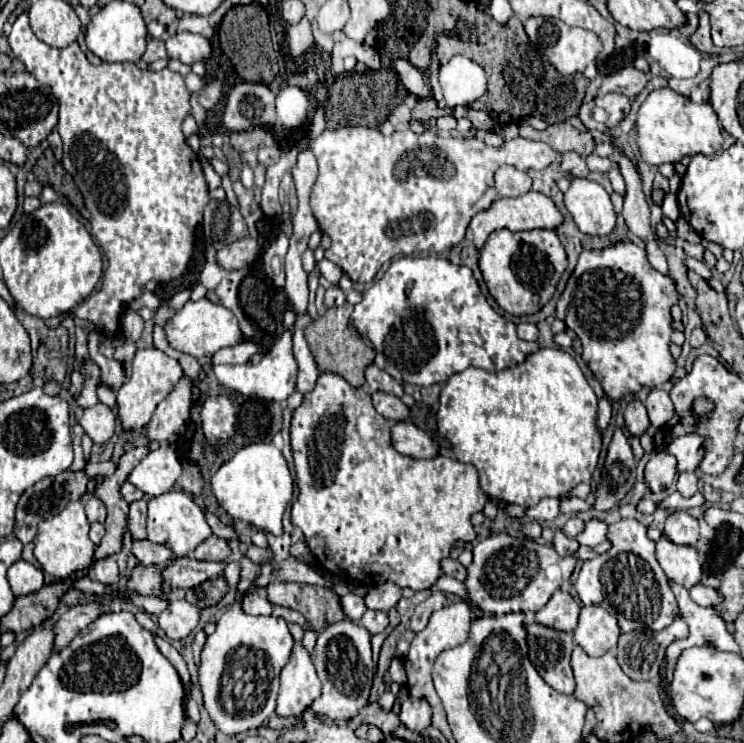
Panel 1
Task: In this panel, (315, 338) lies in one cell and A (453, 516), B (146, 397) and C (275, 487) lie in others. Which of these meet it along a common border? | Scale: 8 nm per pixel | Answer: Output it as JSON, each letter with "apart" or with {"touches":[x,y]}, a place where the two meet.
{"A":{"touches":[343,378]},"B":"apart","C":"apart"}

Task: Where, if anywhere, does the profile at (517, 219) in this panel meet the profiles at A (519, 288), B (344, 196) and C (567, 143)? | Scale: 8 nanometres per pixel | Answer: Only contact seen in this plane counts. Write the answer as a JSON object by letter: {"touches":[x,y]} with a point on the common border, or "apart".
{"A":{"touches":[514,231]},"B":{"touches":[477,212]},"C":"apart"}

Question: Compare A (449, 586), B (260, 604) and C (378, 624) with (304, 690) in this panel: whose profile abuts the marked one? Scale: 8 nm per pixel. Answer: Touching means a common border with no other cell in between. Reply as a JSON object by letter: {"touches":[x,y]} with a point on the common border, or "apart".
{"A":"apart","B":"apart","C":"apart"}

